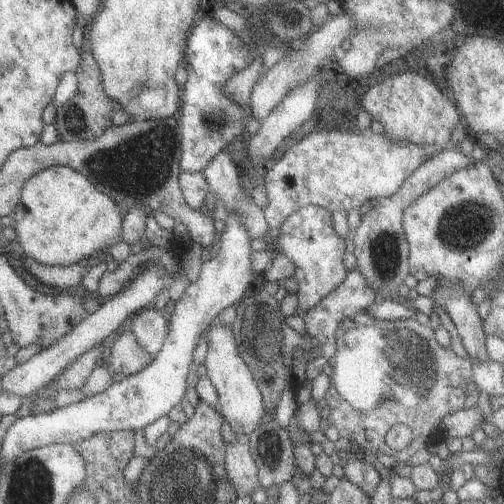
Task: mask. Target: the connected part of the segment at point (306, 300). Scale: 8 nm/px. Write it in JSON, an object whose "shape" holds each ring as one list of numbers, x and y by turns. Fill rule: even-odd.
{"shape":[[308,205,290,214,279,226,279,230,275,231,276,242,273,243,272,248,294,262,296,272,293,278,298,281,296,298,300,308,307,311,314,308,346,278,347,271,342,263,346,251,346,238,338,236,332,224,332,215,328,210,316,205]]}

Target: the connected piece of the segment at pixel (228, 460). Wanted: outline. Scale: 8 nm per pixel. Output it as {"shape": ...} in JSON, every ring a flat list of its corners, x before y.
{"shape":[[236,434,232,444,225,444,225,469,236,497,250,497,261,487,258,466,249,450,249,436]]}

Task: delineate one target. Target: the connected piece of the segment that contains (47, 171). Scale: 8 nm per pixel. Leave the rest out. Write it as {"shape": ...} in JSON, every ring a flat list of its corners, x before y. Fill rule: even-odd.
{"shape":[[54,165,50,166,50,168,45,168,31,176,26,182,21,190,20,200,16,208,14,209,15,219,12,227,16,232,16,242,22,247,23,254,26,257,32,258,43,265,58,265,58,266,72,266,74,263,80,262,80,260,88,259,95,252,106,252,106,249,110,244,114,244,114,242,120,240,121,238,121,222,122,222,122,214,120,214,120,210,118,209,119,204,116,204,110,196,100,192,98,187,95,186,87,177,85,177,78,170,73,169,72,167,62,166,62,165]]}

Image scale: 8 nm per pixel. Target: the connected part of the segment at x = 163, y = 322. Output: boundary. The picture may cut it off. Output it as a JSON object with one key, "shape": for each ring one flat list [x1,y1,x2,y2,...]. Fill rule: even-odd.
{"shape":[[142,309,131,315,131,331,134,333,138,344,156,356,168,336,168,320,156,309]]}

